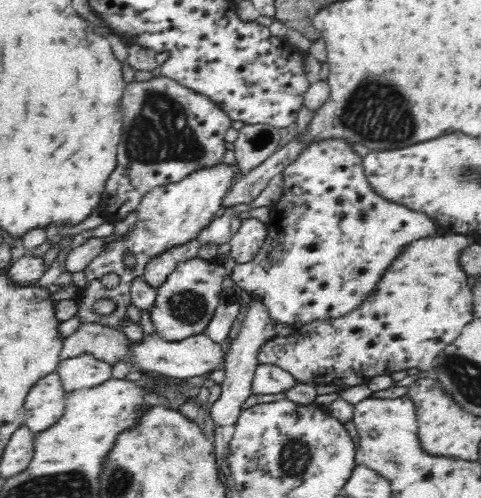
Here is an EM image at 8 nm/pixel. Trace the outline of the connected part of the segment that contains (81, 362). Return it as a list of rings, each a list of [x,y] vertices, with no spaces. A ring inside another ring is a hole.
[[[82,353],[74,358],[62,359],[60,376],[66,392],[80,387],[93,387],[112,379],[113,364],[92,353]]]

